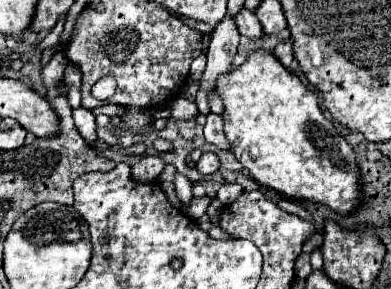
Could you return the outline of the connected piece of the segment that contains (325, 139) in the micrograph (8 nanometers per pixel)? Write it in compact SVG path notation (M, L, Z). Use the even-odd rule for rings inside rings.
M254 50L242 66L220 74L216 92L224 102L224 134L248 174L288 198L304 198L346 214L358 204L358 166L352 146L318 108L318 98L274 54Z

